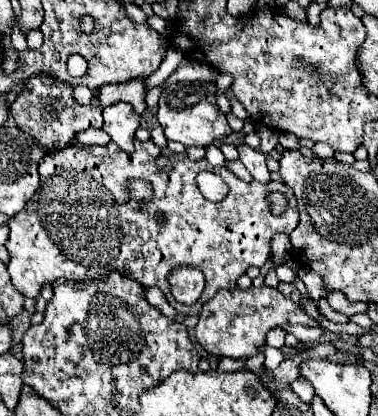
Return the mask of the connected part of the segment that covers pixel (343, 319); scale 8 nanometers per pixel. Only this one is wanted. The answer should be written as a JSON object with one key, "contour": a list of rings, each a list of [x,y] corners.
{"contour":[[[322,298],[322,300],[318,302],[318,308],[320,308],[320,312],[322,312],[326,318],[330,318],[332,322],[338,322],[338,324],[348,324],[348,322],[350,322],[348,316],[342,316],[342,314],[338,314],[336,310],[332,310],[330,304],[326,302],[326,298]]]}

